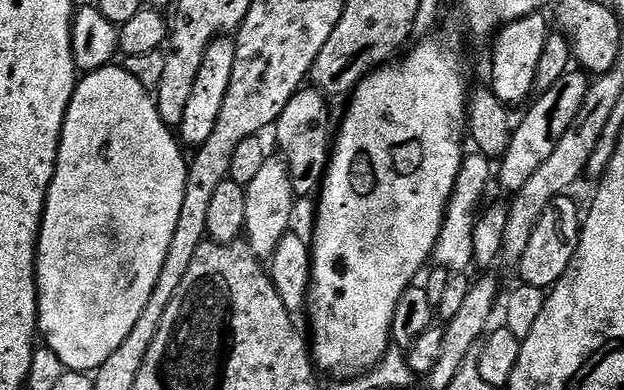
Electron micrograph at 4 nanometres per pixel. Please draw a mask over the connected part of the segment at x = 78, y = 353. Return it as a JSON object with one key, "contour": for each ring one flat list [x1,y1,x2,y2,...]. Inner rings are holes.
{"contour":[[120,64,104,66,100,70,84,74,77,81,76,91,70,100,70,108,66,112,66,120,62,124,56,171,46,196,44,218,40,221,40,241,36,243,38,330,42,335,43,345,52,349,58,360,62,360,65,370,99,370,102,364,106,364,106,360,110,360,110,356,114,356,122,340,130,336,138,316,142,316,142,308,146,308,150,292,154,292,154,284,158,284,162,264,166,264,166,252,170,252,170,240,174,240,174,228,178,228,178,215,182,213,182,196,186,196,188,175,188,162,183,152,185,153,177,135,162,120,162,116,158,116,156,100,149,87,147,90,130,71,123,70]]}

